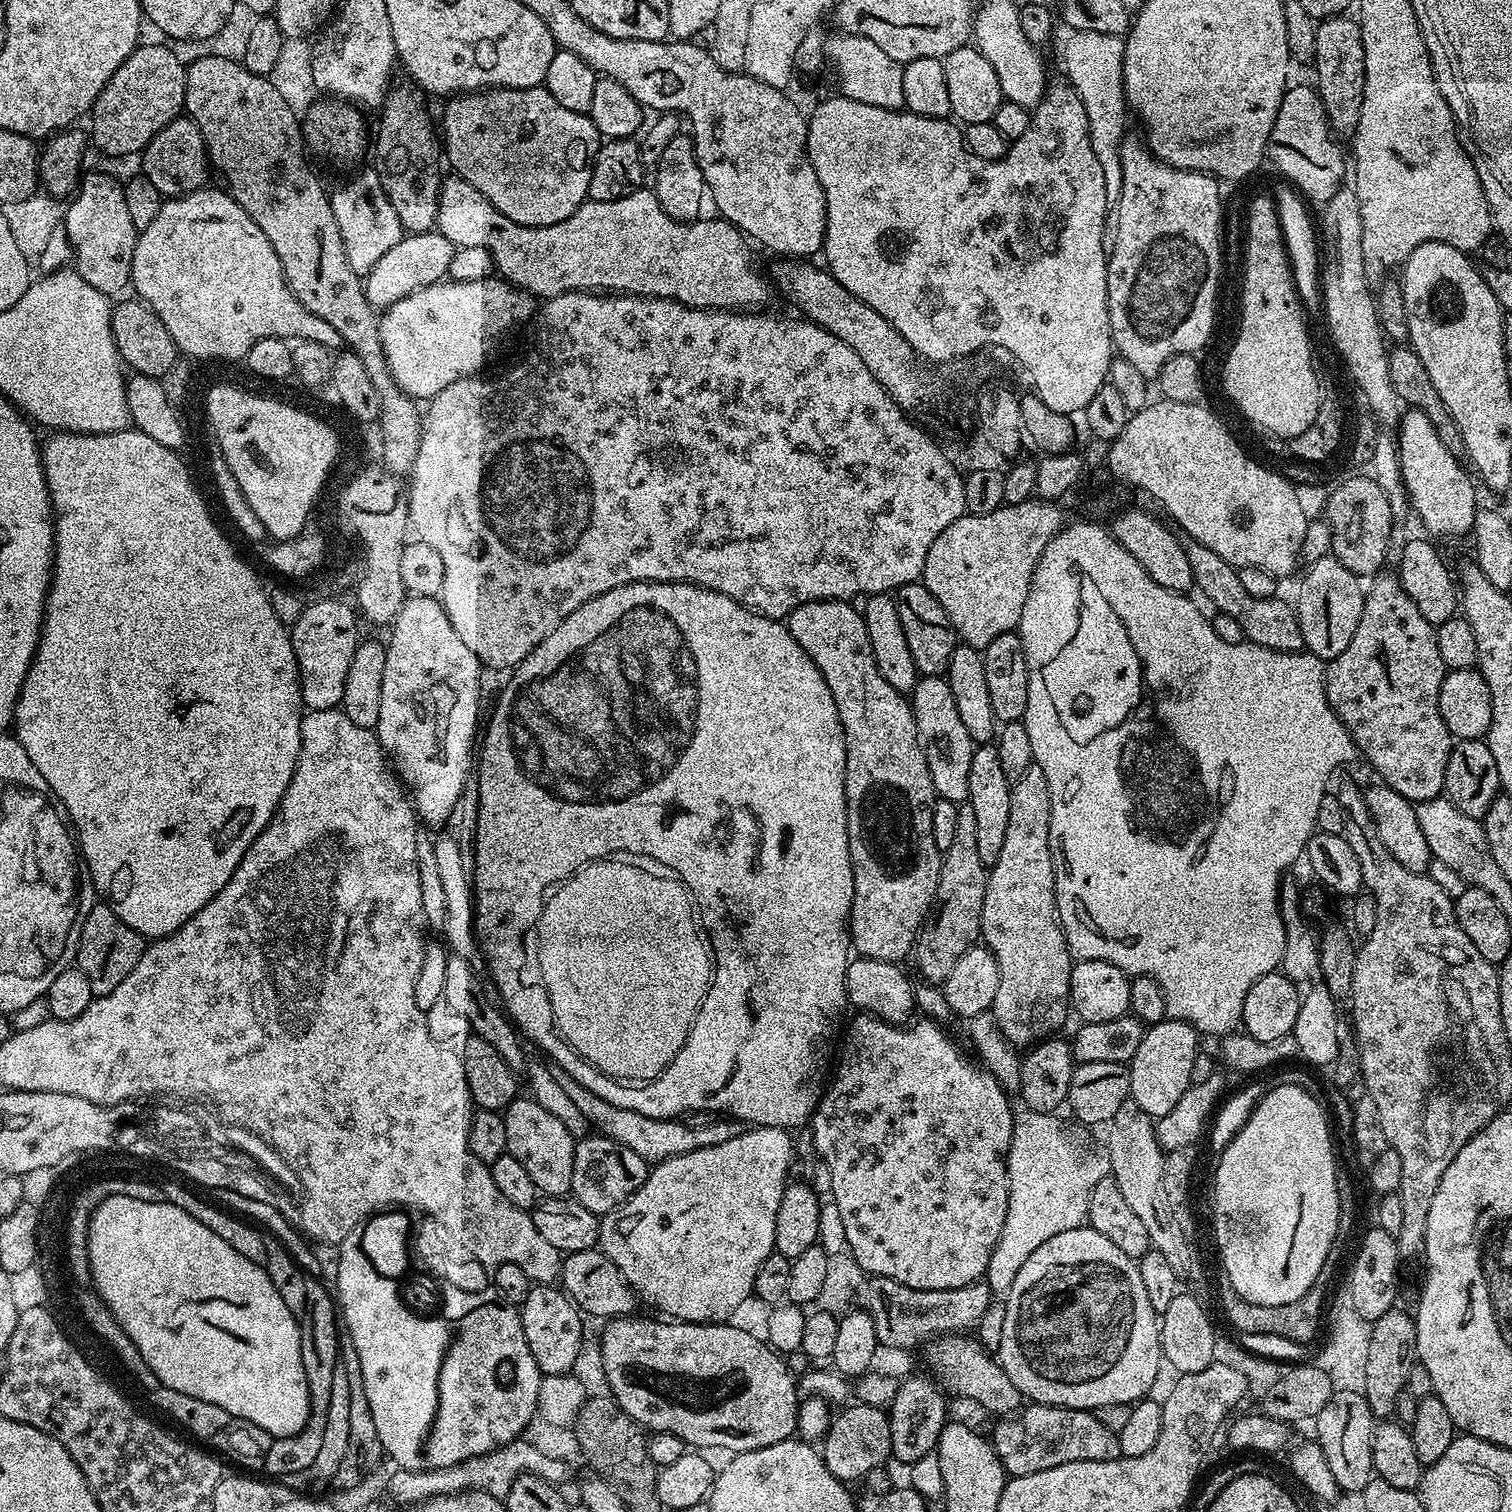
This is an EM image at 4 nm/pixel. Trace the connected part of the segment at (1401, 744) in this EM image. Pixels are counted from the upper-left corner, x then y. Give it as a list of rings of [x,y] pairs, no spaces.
[[[1377,575],[1367,585],[1362,618],[1358,618],[1358,630],[1354,630],[1350,646],[1346,646],[1338,658],[1327,661],[1324,670],[1326,698],[1354,738],[1359,755],[1372,763],[1383,783],[1410,801],[1434,800],[1444,792],[1446,762],[1454,743],[1452,731],[1442,722],[1438,710],[1438,694],[1446,669],[1442,654],[1438,654],[1436,628],[1422,618],[1418,606],[1414,606],[1414,598],[1406,594],[1399,579],[1395,575],[1384,575]]]

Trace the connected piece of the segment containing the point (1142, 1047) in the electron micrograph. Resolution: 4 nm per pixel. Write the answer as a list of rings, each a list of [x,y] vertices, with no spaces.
[[[1166,1018],[1162,1022],[1151,1025],[1145,1031],[1142,1042],[1138,1046],[1138,1054],[1130,1062],[1130,1098],[1146,1114],[1159,1118],[1170,1114],[1174,1106],[1178,1106],[1178,1098],[1186,1094],[1192,1084],[1190,1070],[1194,1066],[1194,1058],[1198,1051],[1196,1045],[1198,1033],[1186,1022]]]

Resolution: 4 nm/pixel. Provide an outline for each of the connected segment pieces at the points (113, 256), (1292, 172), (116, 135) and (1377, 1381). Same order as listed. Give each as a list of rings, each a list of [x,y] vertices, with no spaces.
[[[85,171],[67,204],[62,228],[68,231],[68,240],[72,243],[72,256],[76,259],[74,271],[86,278],[94,290],[102,290],[109,298],[119,297],[119,292],[132,282],[132,259],[138,235],[134,222],[130,222],[123,183],[104,172]]]
[[[1293,83],[1282,98],[1282,106],[1278,106],[1278,118],[1274,118],[1274,126],[1270,130],[1266,153],[1270,164],[1272,160],[1273,166],[1284,175],[1281,177],[1300,196],[1309,201],[1317,200],[1317,205],[1322,206],[1345,183],[1346,152],[1336,143],[1337,137],[1326,118],[1322,98],[1315,87],[1311,83]]]
[[[160,44],[158,46],[144,46],[139,45],[132,51],[130,58],[126,58],[126,62],[122,62],[122,66],[118,66],[118,70],[114,70],[114,78],[110,78],[110,82],[106,82],[106,86],[102,90],[102,94],[98,94],[98,98],[92,104],[92,111],[90,113],[90,121],[92,120],[92,136],[90,132],[90,140],[100,152],[105,152],[108,156],[132,156],[143,153],[144,148],[151,142],[156,135],[158,135],[163,128],[165,128],[171,120],[177,119],[181,115],[184,107],[184,91],[186,90],[186,82],[184,81],[184,74],[186,65],[175,57],[171,47]]]
[[[1394,1306],[1380,1319],[1373,1321],[1368,1355],[1365,1358],[1365,1386],[1363,1393],[1373,1417],[1384,1420],[1396,1411],[1397,1396],[1407,1387],[1410,1366],[1417,1361],[1417,1330],[1415,1319],[1408,1311],[1402,1312]]]

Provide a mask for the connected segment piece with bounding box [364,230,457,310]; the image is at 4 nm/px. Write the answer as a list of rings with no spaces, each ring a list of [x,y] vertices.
[[[438,231],[413,232],[394,246],[394,250],[386,250],[378,262],[368,272],[364,280],[364,293],[372,307],[383,310],[394,302],[406,298],[414,290],[425,288],[431,284],[439,284],[448,275],[450,258],[454,258],[456,245]]]

